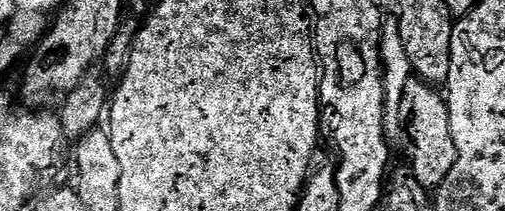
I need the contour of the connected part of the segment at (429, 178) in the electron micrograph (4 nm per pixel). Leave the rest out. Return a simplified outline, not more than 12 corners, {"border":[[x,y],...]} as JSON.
{"border":[[411,77],[396,125],[427,192],[458,155],[445,97]]}

